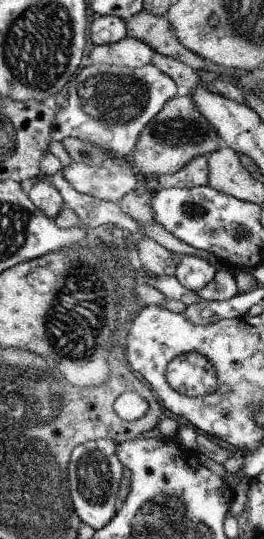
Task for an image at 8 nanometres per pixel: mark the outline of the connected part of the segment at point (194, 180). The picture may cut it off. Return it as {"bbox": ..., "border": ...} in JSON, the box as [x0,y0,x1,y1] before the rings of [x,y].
{"bbox":[158,156,208,189],"border":[[[196,156],[186,166],[170,175],[160,175],[158,180],[163,189],[188,189],[208,185],[208,157]]]}

